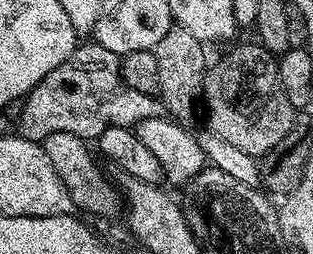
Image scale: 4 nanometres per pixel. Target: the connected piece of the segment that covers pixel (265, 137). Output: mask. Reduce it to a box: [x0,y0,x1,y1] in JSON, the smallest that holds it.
[202,42,296,157]

